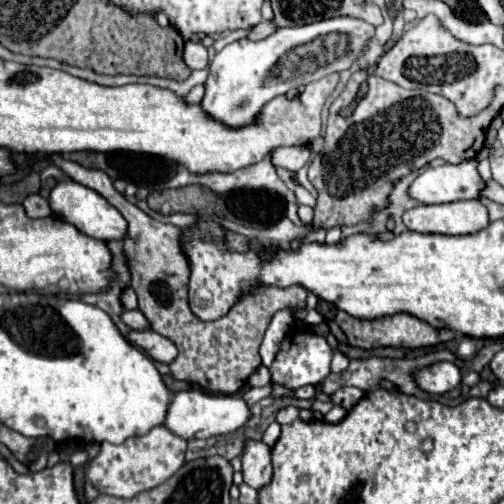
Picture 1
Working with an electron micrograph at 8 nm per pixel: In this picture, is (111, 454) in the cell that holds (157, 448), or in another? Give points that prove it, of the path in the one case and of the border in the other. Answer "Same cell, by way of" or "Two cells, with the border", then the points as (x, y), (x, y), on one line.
Same cell, by way of (139, 462), (120, 450)

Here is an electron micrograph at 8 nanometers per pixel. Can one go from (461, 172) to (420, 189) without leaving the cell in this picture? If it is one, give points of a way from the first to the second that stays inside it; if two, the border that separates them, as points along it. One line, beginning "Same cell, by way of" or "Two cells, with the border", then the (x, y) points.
Same cell, by way of (440, 177)

